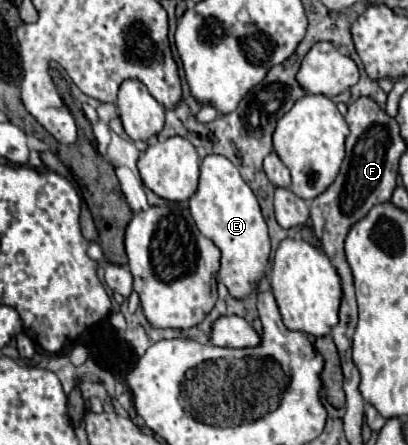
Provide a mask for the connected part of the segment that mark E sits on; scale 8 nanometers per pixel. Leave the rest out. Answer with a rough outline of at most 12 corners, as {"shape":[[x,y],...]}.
{"shape":[[226,156],[200,162],[190,198],[220,248],[218,276],[244,298],[268,268],[268,228]]}

